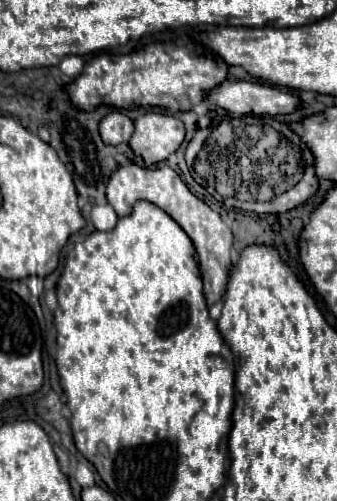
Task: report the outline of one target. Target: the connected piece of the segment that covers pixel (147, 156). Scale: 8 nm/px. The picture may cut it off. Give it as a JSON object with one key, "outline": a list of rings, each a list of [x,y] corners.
{"outline":[[[147,112],[135,120],[135,132],[129,146],[147,166],[167,160],[185,140],[185,126],[179,118],[159,112]]]}

